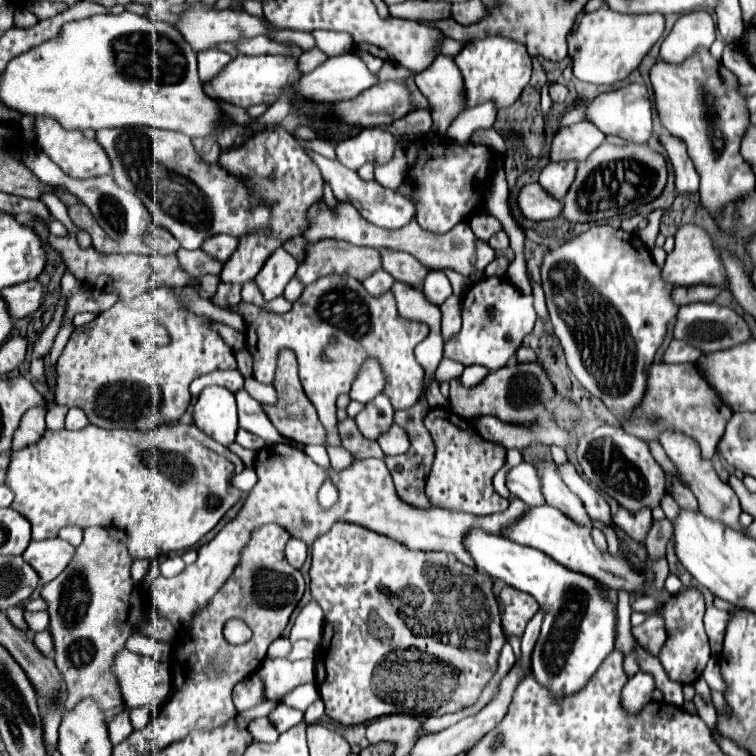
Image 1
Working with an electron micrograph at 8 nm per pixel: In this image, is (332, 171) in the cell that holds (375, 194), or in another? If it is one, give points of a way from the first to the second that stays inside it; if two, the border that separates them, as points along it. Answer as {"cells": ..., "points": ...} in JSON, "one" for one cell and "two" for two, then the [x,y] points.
{"cells":"one","points":[[367,199]]}

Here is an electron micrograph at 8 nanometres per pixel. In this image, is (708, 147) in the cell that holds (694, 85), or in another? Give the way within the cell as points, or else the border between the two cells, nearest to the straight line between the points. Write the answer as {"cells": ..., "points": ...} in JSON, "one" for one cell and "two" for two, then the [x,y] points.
{"cells":"one","points":[[706,145]]}

